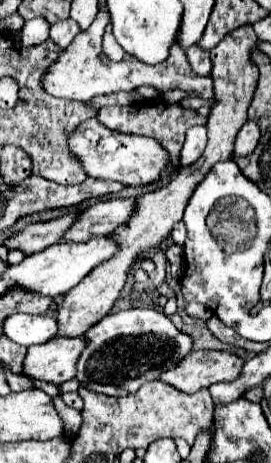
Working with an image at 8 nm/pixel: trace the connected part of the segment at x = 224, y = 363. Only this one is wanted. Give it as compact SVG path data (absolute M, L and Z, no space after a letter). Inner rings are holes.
M199 350L187 354L175 368L159 374L157 380L175 386L179 392L197 392L215 382L233 382L243 368L243 360L229 352Z

